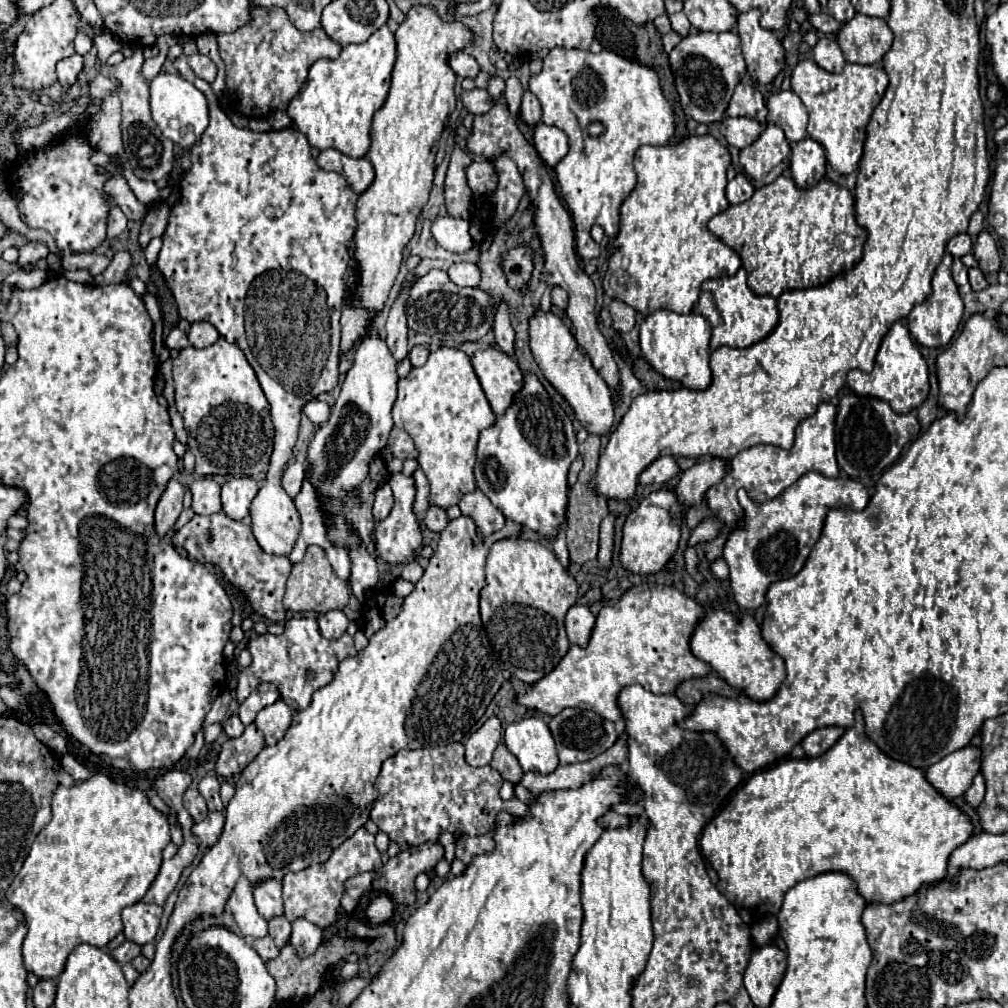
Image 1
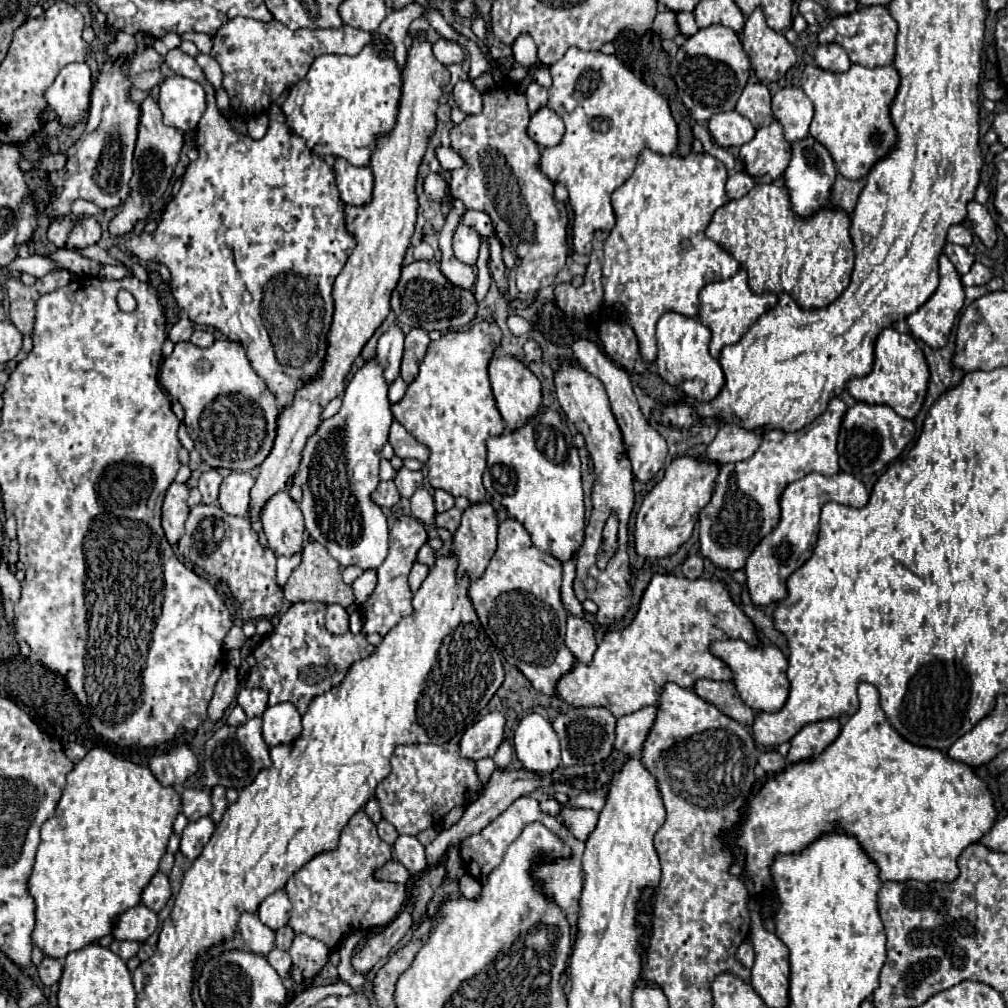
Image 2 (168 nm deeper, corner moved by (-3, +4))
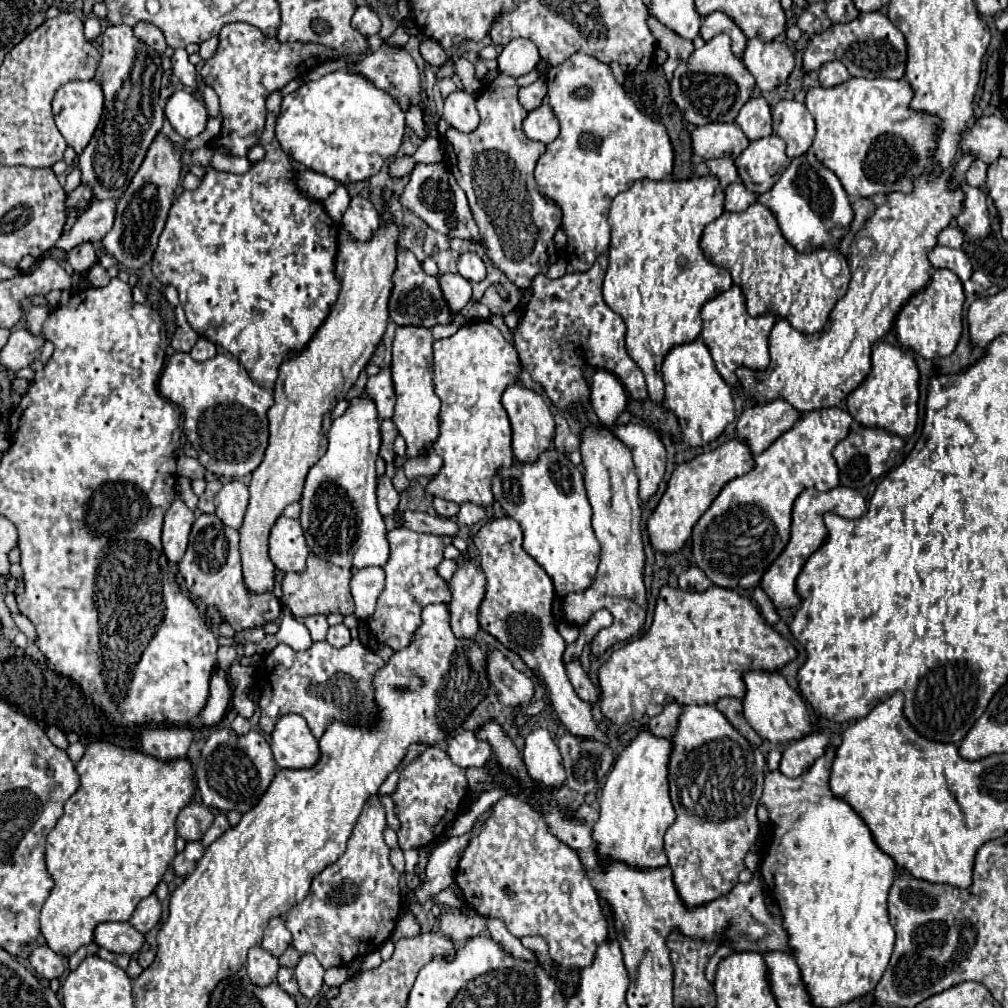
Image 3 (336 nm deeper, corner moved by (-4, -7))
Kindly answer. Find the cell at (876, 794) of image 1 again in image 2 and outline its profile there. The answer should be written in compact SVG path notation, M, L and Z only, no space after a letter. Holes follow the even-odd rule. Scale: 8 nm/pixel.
M865 681L859 683L859 701L861 701L861 705L859 705L857 713L849 717L849 721L841 727L839 737L817 759L793 763L793 767L787 767L785 771L781 771L777 775L769 775L767 777L767 783L751 797L749 807L747 807L747 813L745 813L745 819L743 819L743 823L741 823L739 831L737 831L737 837L735 837L735 847L745 857L745 869L743 869L741 877L745 879L745 885L747 885L747 889L749 889L751 895L759 895L767 887L773 887L773 879L771 879L771 873L769 873L769 865L773 861L773 855L777 855L777 853L799 853L805 845L809 845L811 841L815 841L817 835L823 835L823 833L833 831L833 829L847 831L847 833L851 833L851 835L855 835L859 839L861 847L879 865L879 869L881 869L879 879L881 881L907 881L907 879L917 879L917 881L925 881L925 883L931 883L931 881L955 881L959 877L957 857L961 855L961 851L965 847L969 847L971 843L979 841L993 827L995 817L997 817L997 809L995 809L991 791L989 791L987 783L977 775L977 771L971 765L965 765L961 761L951 759L945 751L929 749L929 747L919 747L919 745L909 743L907 739L903 739L895 731L895 727L889 723L885 711L881 709L881 705L879 705L879 691L877 691L875 685L865 683Z

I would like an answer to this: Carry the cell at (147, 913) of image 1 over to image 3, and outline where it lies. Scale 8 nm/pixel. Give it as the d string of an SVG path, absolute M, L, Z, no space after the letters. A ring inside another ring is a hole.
M104 922L94 930L94 942L116 954L136 954L144 946L144 934L130 922Z

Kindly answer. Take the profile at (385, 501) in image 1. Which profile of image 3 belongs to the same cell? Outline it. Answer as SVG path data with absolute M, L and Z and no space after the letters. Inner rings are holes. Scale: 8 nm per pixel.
M380 476L378 478L378 508L382 512L382 516L392 516L398 508L400 496L394 490L392 482L388 476Z

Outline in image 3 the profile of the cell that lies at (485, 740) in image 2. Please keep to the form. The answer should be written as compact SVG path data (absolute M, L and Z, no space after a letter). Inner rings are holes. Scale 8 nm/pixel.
M460 732L448 740L448 756L460 768L482 768L492 758L492 748L474 732Z

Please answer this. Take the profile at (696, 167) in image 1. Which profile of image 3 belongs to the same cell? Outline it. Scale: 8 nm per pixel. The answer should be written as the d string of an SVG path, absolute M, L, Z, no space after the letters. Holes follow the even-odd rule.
M706 174L706 176L694 176L690 180L638 180L634 182L626 192L620 192L614 200L612 200L612 206L610 206L610 214L608 214L608 224L612 228L612 242L610 242L610 264L608 264L608 270L606 270L606 278L604 278L604 286L602 286L602 292L604 292L604 302L610 310L614 310L616 314L622 316L624 324L626 324L626 350L630 354L630 358L640 366L640 370L644 372L646 376L646 384L648 384L648 394L650 394L650 400L654 402L662 402L664 400L664 382L662 382L662 372L660 372L660 366L662 366L662 360L666 356L666 352L672 348L672 346L678 346L678 344L684 344L684 342L692 342L700 336L700 330L702 330L702 318L700 318L700 310L704 306L704 302L708 302L710 298L718 296L720 292L728 290L734 282L732 282L732 276L726 268L720 268L716 264L712 264L702 248L700 248L700 238L702 238L702 230L706 228L706 224L710 224L712 220L716 220L720 214L724 212L724 190L720 186L720 180L712 174Z

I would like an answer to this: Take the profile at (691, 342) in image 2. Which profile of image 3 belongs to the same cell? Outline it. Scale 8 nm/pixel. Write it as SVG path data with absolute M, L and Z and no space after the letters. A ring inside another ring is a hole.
M696 338L694 342L674 346L662 362L662 376L666 384L664 404L678 416L682 440L688 446L698 448L710 444L734 420L732 388L718 374L710 352L700 338Z

